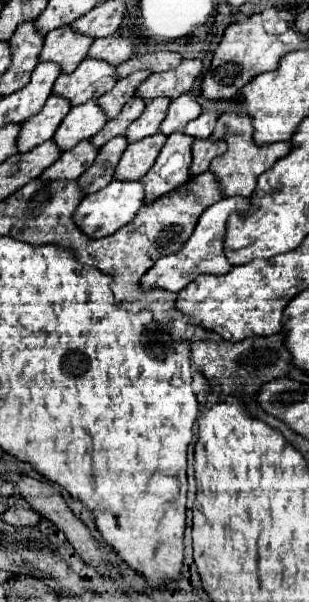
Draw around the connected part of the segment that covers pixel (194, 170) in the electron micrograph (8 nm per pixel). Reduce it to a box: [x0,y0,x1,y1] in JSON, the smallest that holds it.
[190,139,226,177]

